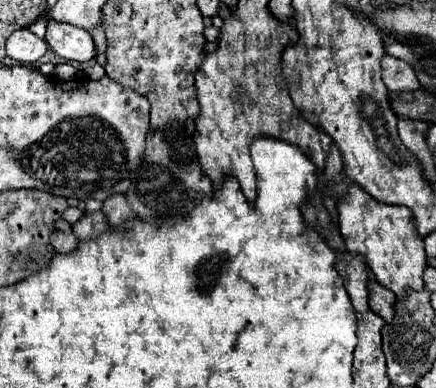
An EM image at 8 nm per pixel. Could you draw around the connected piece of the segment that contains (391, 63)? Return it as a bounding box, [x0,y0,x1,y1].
[381,54,419,96]

